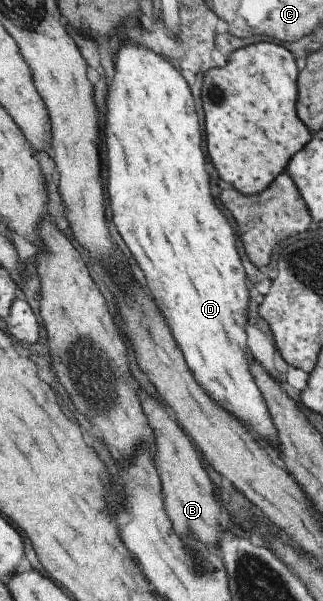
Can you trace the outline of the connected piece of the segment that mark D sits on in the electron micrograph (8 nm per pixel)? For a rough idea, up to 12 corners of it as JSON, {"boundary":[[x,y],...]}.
{"boundary":[[126,41],[112,221],[196,381],[260,439],[248,287],[192,91]]}

